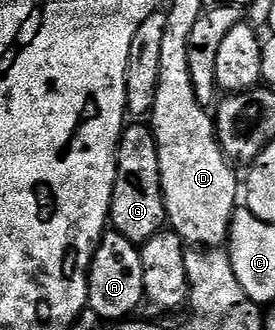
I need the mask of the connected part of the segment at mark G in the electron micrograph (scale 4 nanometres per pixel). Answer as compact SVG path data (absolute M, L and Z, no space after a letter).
M146 124L127 125L118 142L118 171L112 192L109 225L135 244L147 242L156 232L167 229L166 200L162 196L160 156L154 131Z

